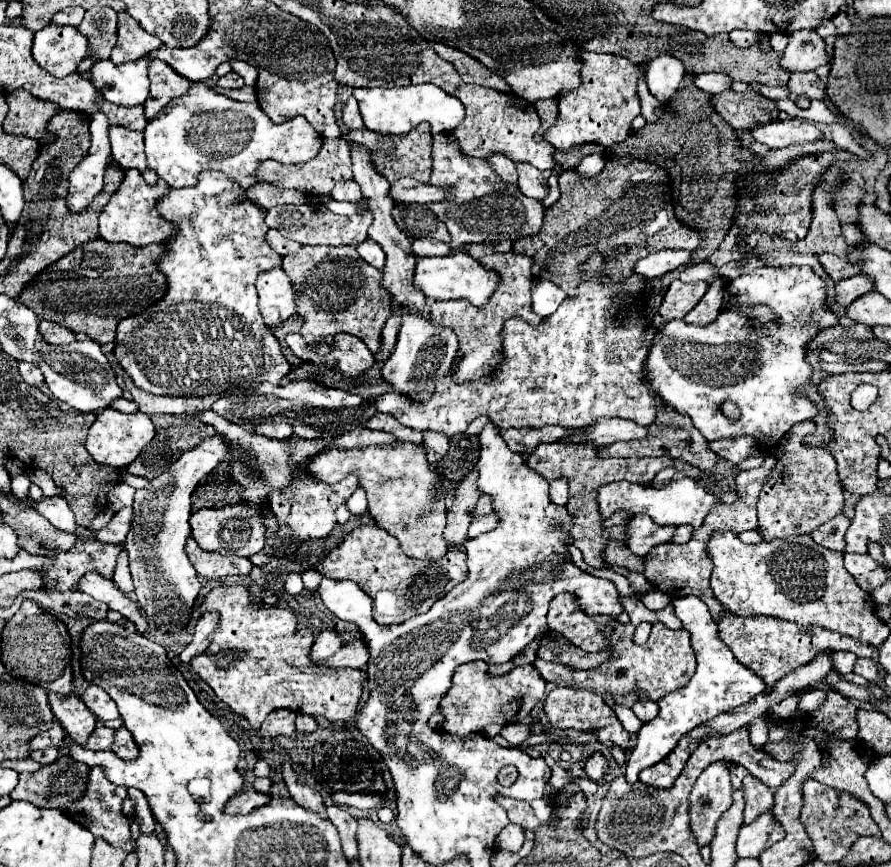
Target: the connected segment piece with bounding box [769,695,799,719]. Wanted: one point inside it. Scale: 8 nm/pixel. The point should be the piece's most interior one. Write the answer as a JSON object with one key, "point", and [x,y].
{"point":[786,709]}

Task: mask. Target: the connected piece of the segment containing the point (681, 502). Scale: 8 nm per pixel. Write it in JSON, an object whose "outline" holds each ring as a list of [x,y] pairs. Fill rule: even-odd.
{"outline":[[[691,477],[671,481],[671,483],[667,483],[667,485],[659,487],[659,489],[629,483],[629,481],[615,481],[615,483],[599,487],[597,493],[599,493],[599,505],[601,505],[603,517],[609,517],[617,509],[629,509],[635,515],[637,513],[647,513],[659,525],[685,525],[687,523],[687,525],[693,525],[695,529],[699,529],[703,525],[705,517],[711,513],[713,507],[723,505],[723,503],[733,505],[733,503],[739,501],[737,491],[727,491],[727,493],[715,495],[715,493],[707,491],[703,485],[699,485],[695,479],[691,479]]]}

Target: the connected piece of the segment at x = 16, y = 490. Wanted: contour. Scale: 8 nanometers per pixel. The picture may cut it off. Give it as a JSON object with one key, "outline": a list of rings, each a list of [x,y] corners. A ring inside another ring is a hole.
{"outline":[[[25,472],[11,478],[11,491],[17,498],[28,497],[30,485],[31,481]]]}

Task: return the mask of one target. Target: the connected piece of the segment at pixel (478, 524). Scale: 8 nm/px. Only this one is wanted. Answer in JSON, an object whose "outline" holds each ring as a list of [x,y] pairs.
{"outline":[[[489,513],[489,515],[483,515],[483,517],[475,517],[473,521],[471,521],[471,527],[469,527],[469,537],[477,537],[477,535],[481,535],[481,533],[485,533],[485,531],[491,531],[491,529],[495,529],[499,525],[499,517],[495,515],[495,513]]]}

